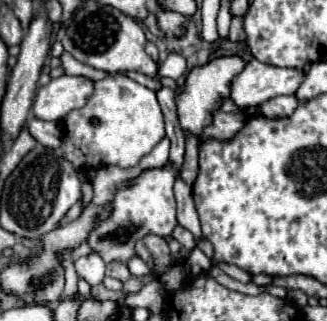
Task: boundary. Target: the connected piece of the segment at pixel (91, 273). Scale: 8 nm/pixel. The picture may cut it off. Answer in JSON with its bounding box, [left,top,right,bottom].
[75,253,107,285]

